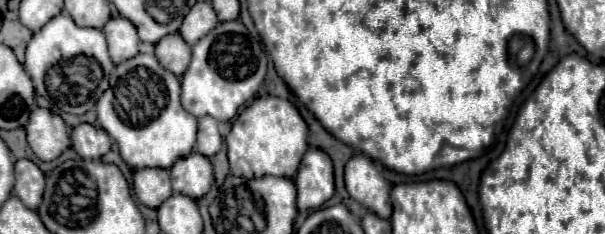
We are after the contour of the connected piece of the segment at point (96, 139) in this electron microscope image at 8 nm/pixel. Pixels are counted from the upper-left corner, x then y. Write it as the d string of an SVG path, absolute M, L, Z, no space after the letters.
M78 124L72 130L72 148L86 160L98 160L110 150L110 136L94 124Z

